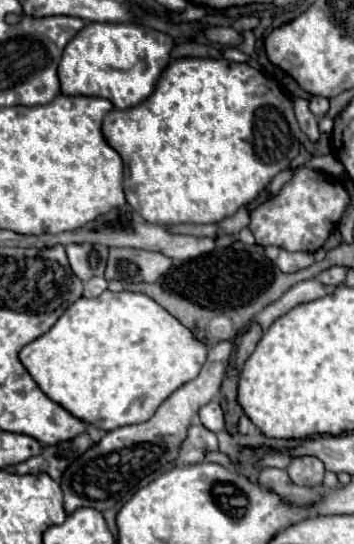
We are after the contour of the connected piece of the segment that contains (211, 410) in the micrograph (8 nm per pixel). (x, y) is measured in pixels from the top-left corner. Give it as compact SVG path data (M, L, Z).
M212 400L210 404L202 406L200 412L198 412L198 416L200 416L200 424L204 428L212 430L214 434L218 434L218 432L224 430L224 416L222 416L222 408L220 408L218 400Z

